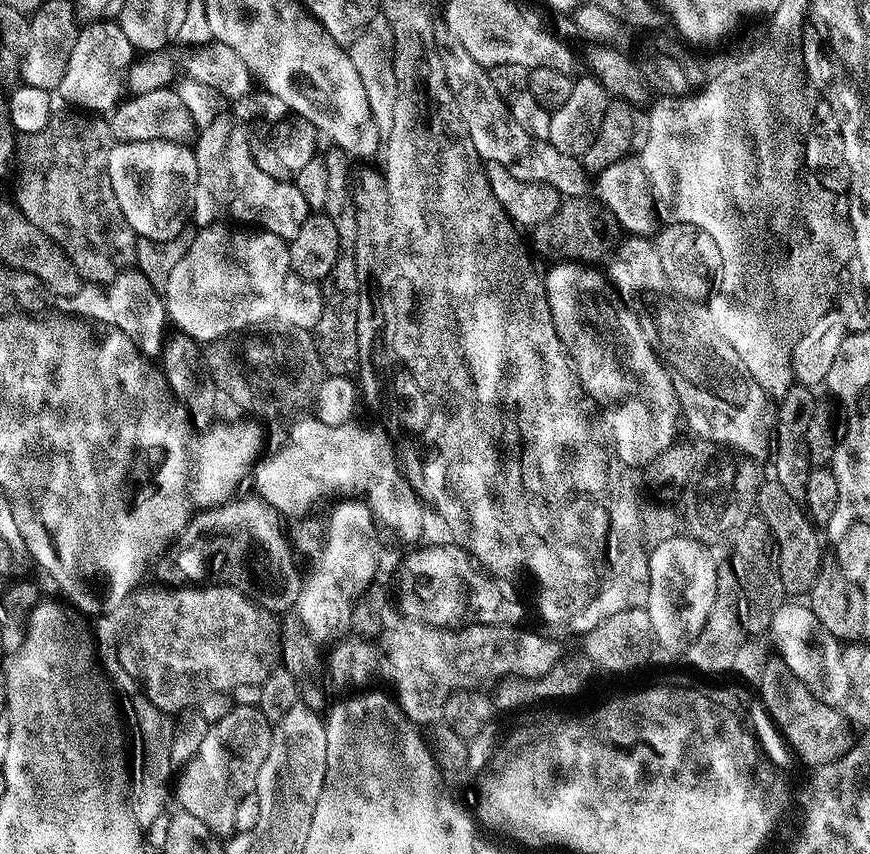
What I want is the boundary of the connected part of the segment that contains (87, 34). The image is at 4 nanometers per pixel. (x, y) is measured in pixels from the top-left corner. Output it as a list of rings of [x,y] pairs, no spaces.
[[[101,22],[86,24],[77,31],[76,41],[71,48],[70,60],[63,74],[62,82],[56,89],[73,107],[88,112],[111,111],[118,102],[118,76],[132,64],[134,49],[132,43],[122,34],[119,23]]]

